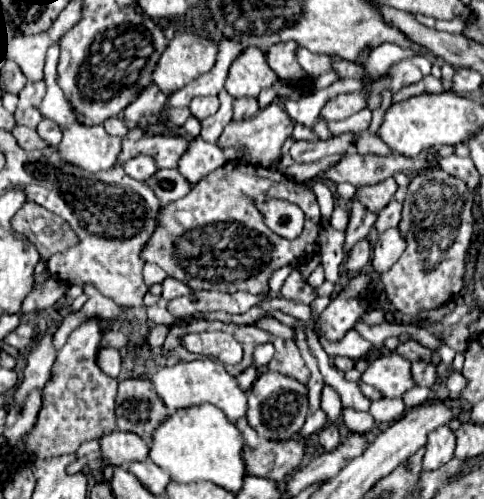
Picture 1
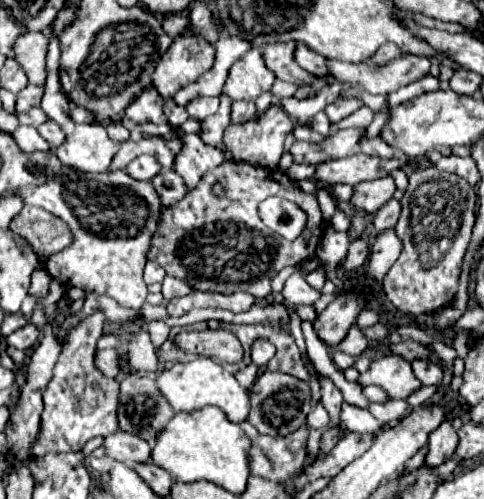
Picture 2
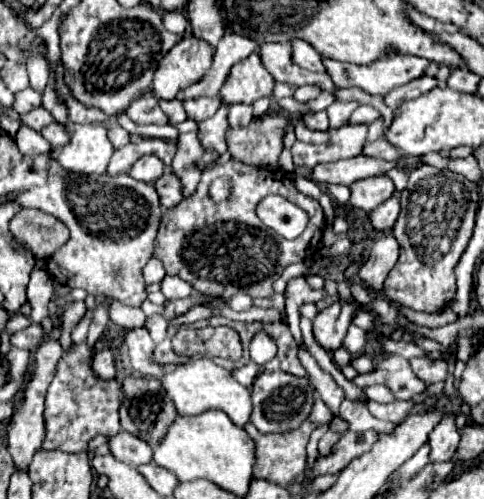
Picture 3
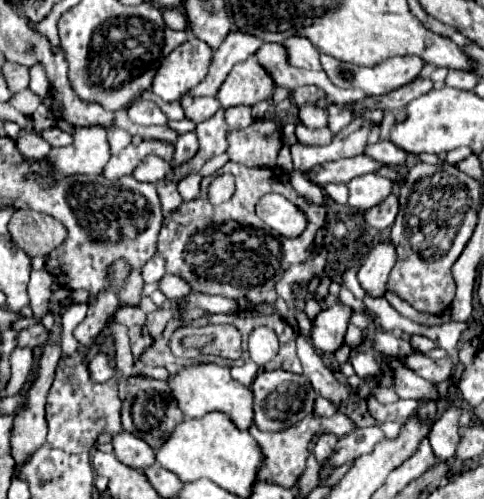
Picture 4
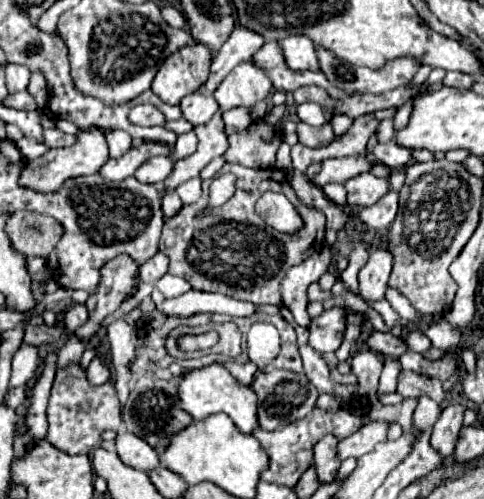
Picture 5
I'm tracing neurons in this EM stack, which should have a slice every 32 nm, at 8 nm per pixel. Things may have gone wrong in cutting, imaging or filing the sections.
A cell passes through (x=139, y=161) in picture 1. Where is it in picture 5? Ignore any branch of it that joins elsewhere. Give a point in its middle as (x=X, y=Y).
(x=155, y=171)

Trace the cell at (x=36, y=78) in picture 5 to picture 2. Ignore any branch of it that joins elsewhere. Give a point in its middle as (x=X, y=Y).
(x=30, y=50)

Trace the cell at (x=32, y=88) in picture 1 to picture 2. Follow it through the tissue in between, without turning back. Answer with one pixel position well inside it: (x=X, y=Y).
(x=31, y=98)

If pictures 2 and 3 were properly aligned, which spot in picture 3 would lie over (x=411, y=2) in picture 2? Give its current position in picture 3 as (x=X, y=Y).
(x=411, y=2)

